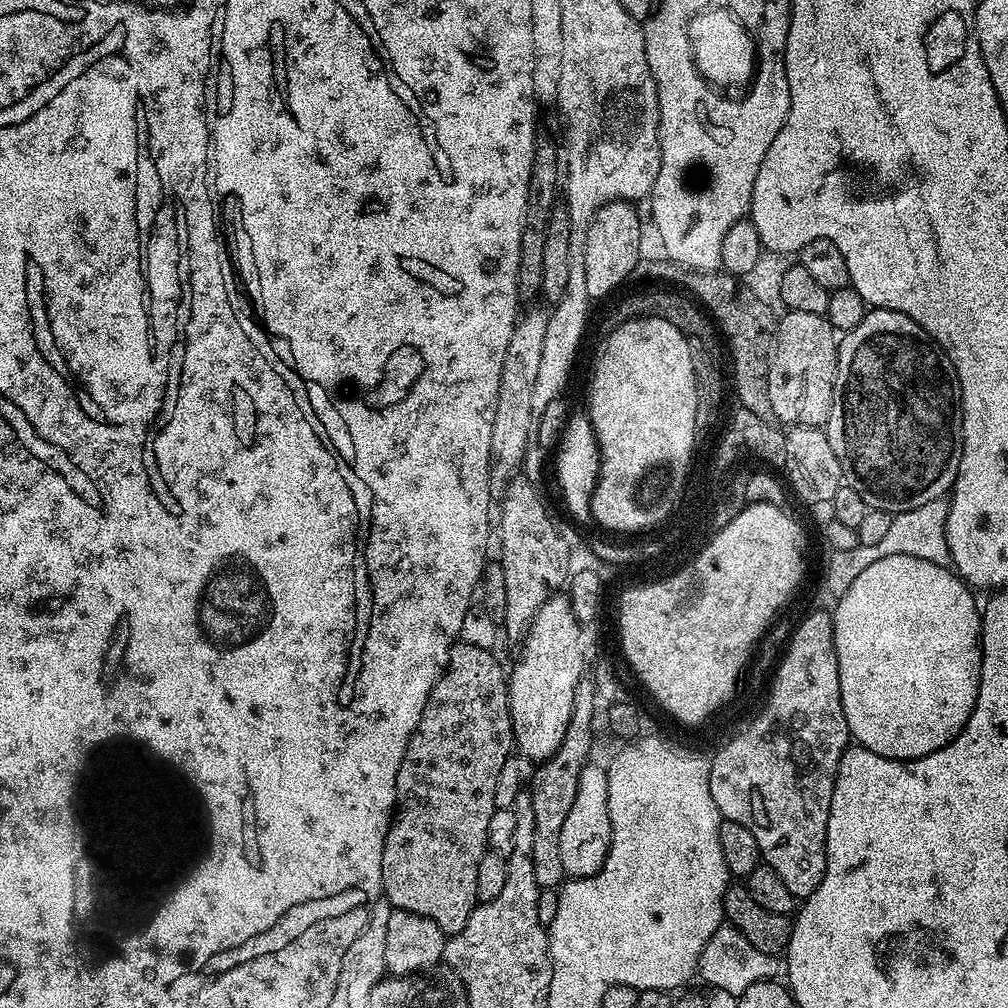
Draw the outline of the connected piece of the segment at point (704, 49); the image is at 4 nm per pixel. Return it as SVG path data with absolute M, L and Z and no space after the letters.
M701 11L688 23L692 61L696 63L701 78L717 89L740 88L744 83L745 87L753 79L758 68L756 45L752 33L744 29L743 24L732 15L731 11L712 11Z

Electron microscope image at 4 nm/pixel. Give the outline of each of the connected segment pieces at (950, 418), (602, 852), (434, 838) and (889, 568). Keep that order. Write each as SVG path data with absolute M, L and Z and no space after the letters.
M872 308L865 311L854 330L843 333L836 350L834 406L826 431L846 483L862 494L869 508L895 514L941 499L958 474L964 445L963 421L956 367L918 322L889 308Z
M589 762L584 765L583 770L580 772L580 777L578 778L578 794L574 794L574 806L570 806L570 814L566 814L566 823L562 826L562 834L558 837L558 847L560 853L562 854L562 866L564 867L565 873L569 877L590 877L596 875L601 868L603 868L604 863L607 860L608 852L611 850L611 820L610 820L610 809L607 806L607 778L608 778L608 769L604 766L599 766L595 762Z
M463 642L453 644L448 655L448 667L443 676L438 678L434 690L430 690L430 698L426 702L426 710L422 710L422 718L418 718L418 726L406 746L406 754L402 758L402 766L398 766L396 779L396 806L392 824L386 834L386 842L382 850L382 896L392 905L393 909L401 908L414 914L422 914L433 920L446 934L460 932L462 926L470 918L477 906L476 891L478 890L478 862L482 862L485 852L489 851L488 831L490 818L497 810L494 802L494 790L498 787L498 774L502 774L502 766L506 766L506 758L513 755L512 719L508 705L508 676L506 668L496 661L495 651L470 646Z
M890 554L890 558L878 558L871 566L866 566L858 578L850 585L850 590L835 601L836 612L831 613L834 630L834 646L838 658L838 682L842 694L842 710L846 714L848 731L851 739L859 747L870 750L874 754L882 754L891 760L917 760L923 756L942 750L953 738L964 730L966 722L976 705L980 689L980 622L982 619L978 600L972 597L973 589L951 567L943 568L934 562L926 562L922 558L914 558L910 554Z

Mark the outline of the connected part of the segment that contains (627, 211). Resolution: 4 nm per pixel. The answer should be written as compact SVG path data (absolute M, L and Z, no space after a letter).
M612 200L604 204L596 212L590 222L590 230L586 234L586 294L593 301L608 296L624 279L635 273L636 264L642 259L640 252L640 216L635 212L633 205L626 200Z

